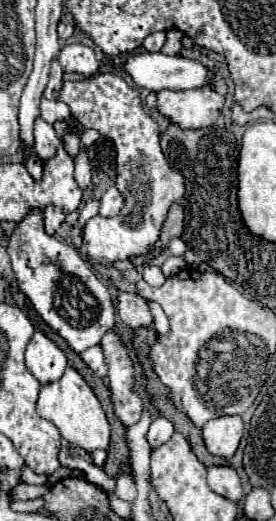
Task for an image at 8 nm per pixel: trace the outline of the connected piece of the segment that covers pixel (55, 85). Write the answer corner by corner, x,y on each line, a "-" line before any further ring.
52,61
50,81
48,81
48,87
44,91
44,97
46,99
58,99
60,89
62,89
62,83
64,83
64,71
62,71
62,67
60,67
58,61

